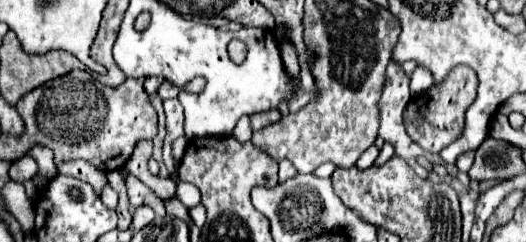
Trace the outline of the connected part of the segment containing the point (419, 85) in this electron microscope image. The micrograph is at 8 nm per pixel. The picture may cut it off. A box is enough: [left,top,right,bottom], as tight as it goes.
[409,67,434,97]

